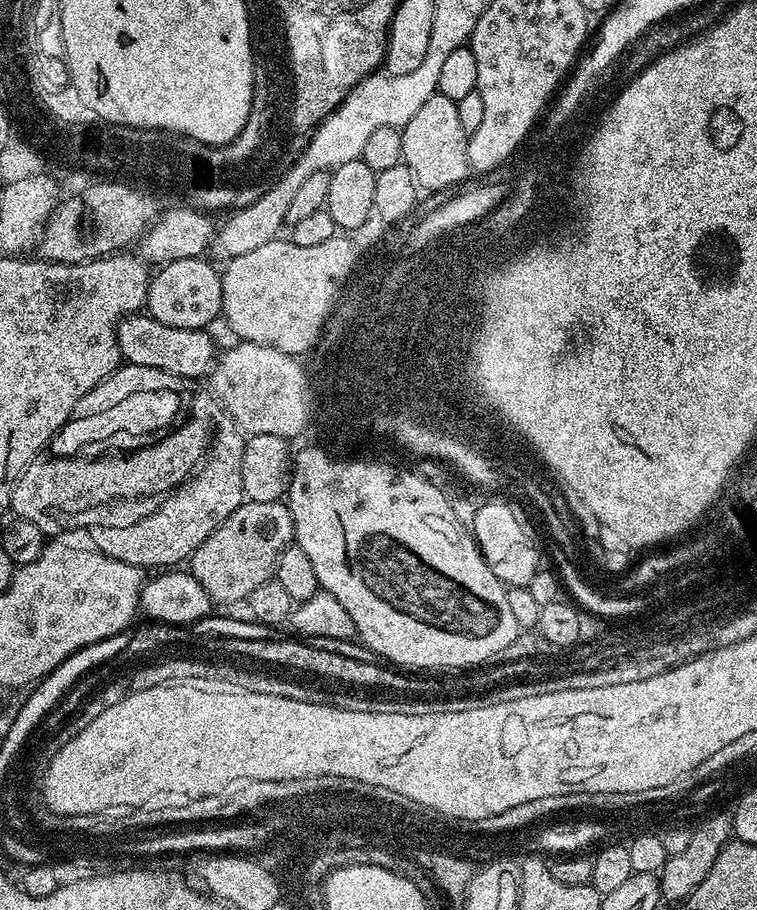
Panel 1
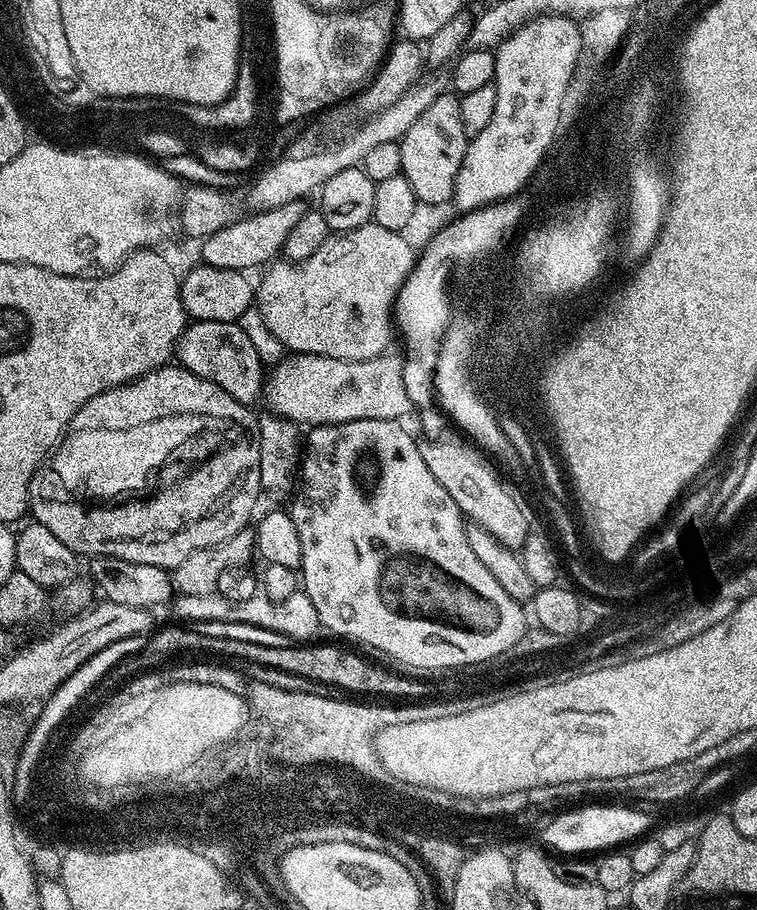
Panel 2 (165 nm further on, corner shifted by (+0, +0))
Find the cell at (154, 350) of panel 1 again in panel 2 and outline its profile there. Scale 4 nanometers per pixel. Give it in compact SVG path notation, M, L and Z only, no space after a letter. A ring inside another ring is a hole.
M199 320L191 323L180 336L176 358L181 367L200 378L213 381L222 390L226 390L230 397L244 405L255 405L259 396L261 399L264 363L237 321Z

